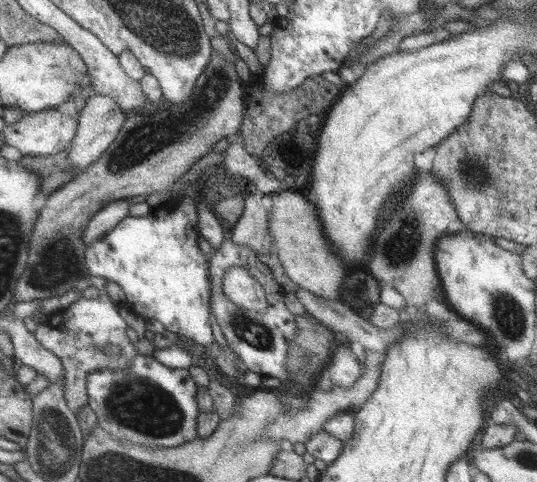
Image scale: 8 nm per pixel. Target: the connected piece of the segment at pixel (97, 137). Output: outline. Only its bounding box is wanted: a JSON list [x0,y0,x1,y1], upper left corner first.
[67,93,129,174]

